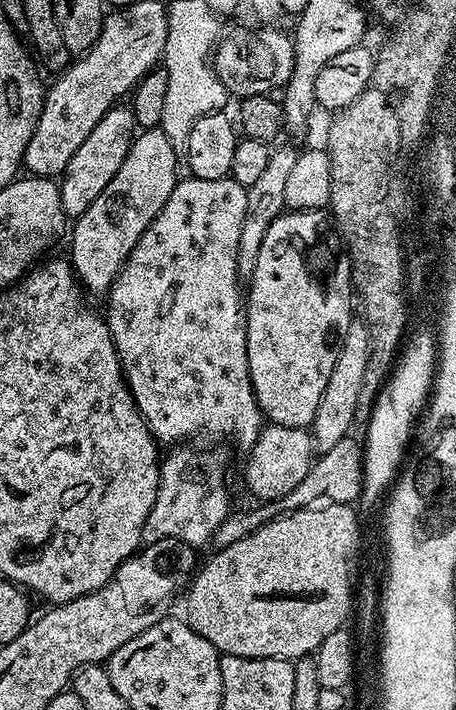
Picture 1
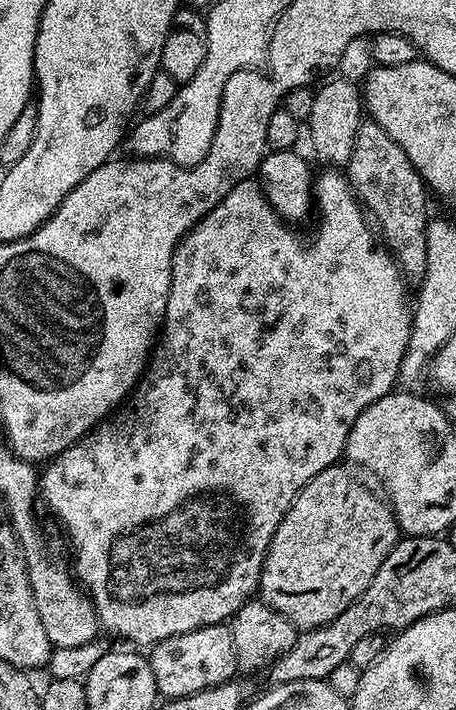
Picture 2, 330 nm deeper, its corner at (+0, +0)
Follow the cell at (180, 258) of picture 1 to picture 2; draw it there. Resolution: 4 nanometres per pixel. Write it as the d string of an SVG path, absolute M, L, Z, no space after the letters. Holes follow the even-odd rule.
M324 170L324 173L317 175L314 180L314 208L318 213L320 211L320 221L316 224L316 233L309 240L300 241L300 236L295 232L291 223L285 222L281 216L270 206L268 199L264 197L264 191L260 189L259 183L255 179L249 178L238 182L214 210L210 210L201 220L189 230L179 246L176 247L176 253L172 259L172 281L170 282L170 294L166 302L166 314L164 315L163 325L158 333L158 339L150 353L148 366L144 370L143 376L137 382L136 387L132 389L127 401L120 405L111 416L100 421L88 435L83 436L78 442L74 442L62 454L52 457L47 461L48 468L38 480L38 496L41 501L48 503L48 508L54 515L60 519L60 524L64 527L64 532L68 535L68 540L72 543L72 552L76 555L76 564L74 563L74 572L78 577L79 583L83 585L89 596L92 597L92 605L96 608L96 615L100 618L100 627L105 633L113 632L116 636L121 636L124 640L129 640L129 645L140 646L136 644L145 644L151 646L170 638L174 634L186 634L190 630L198 630L202 626L211 624L222 624L231 621L232 616L247 600L259 589L260 575L264 559L268 553L270 542L274 538L274 530L282 522L284 515L290 510L297 494L322 470L333 467L337 463L336 459L344 456L344 447L346 438L362 410L378 398L382 398L387 392L393 391L397 387L402 358L406 354L406 346L410 342L410 330L412 329L412 308L410 307L410 292L404 289L406 277L396 262L396 257L388 251L387 247L378 239L369 217L366 215L361 203L356 198L351 184L348 183L347 175L340 170Z

